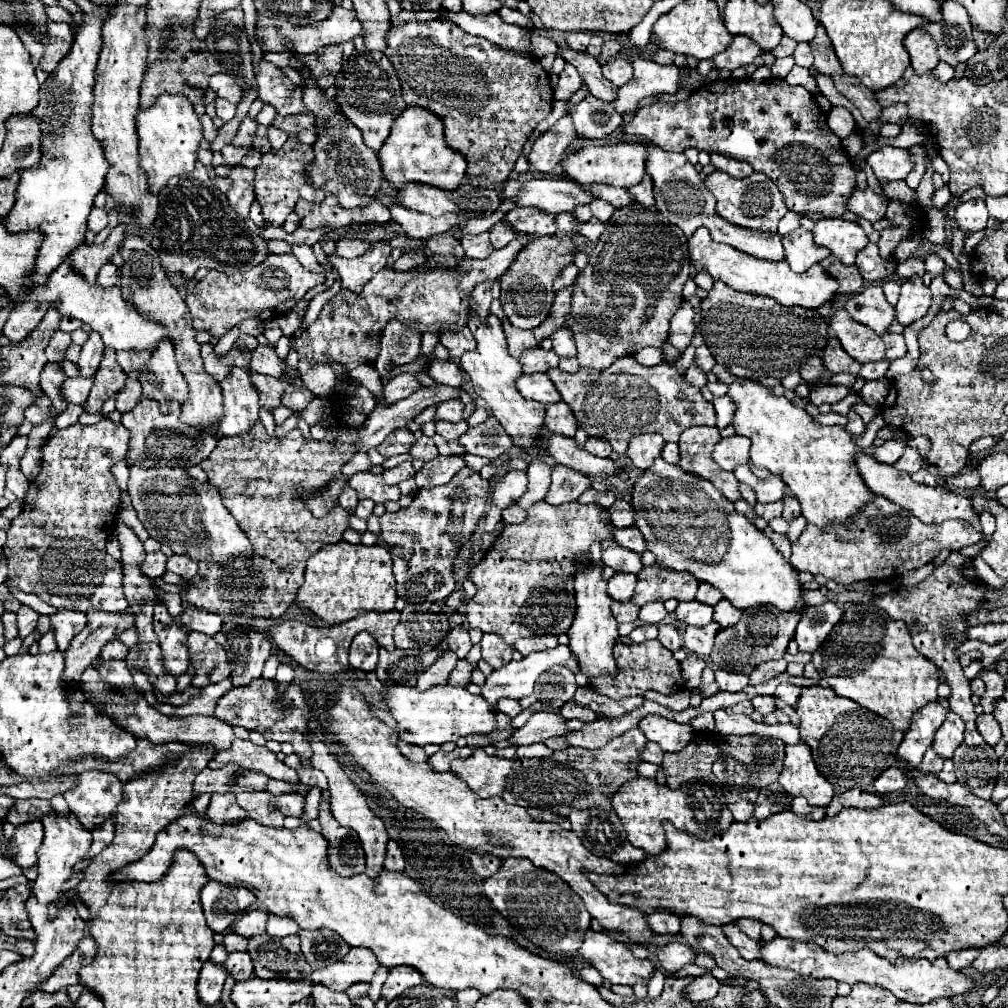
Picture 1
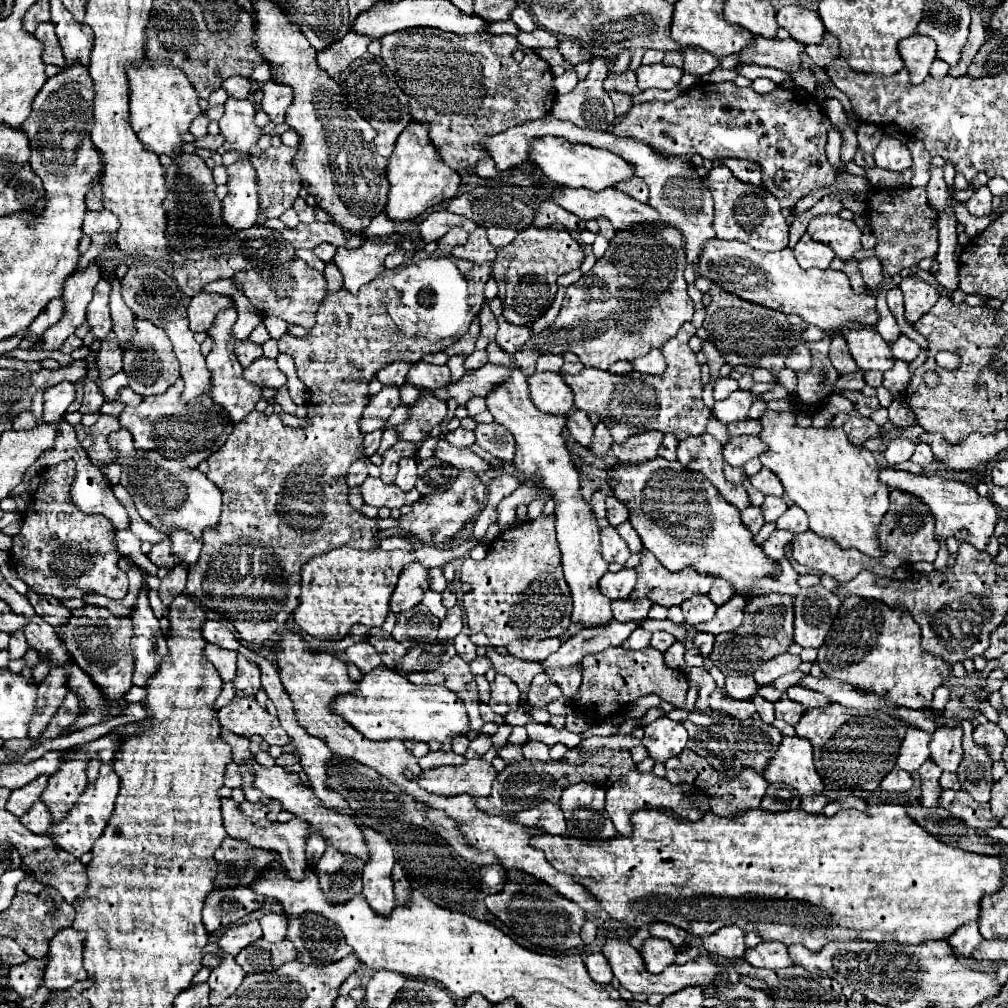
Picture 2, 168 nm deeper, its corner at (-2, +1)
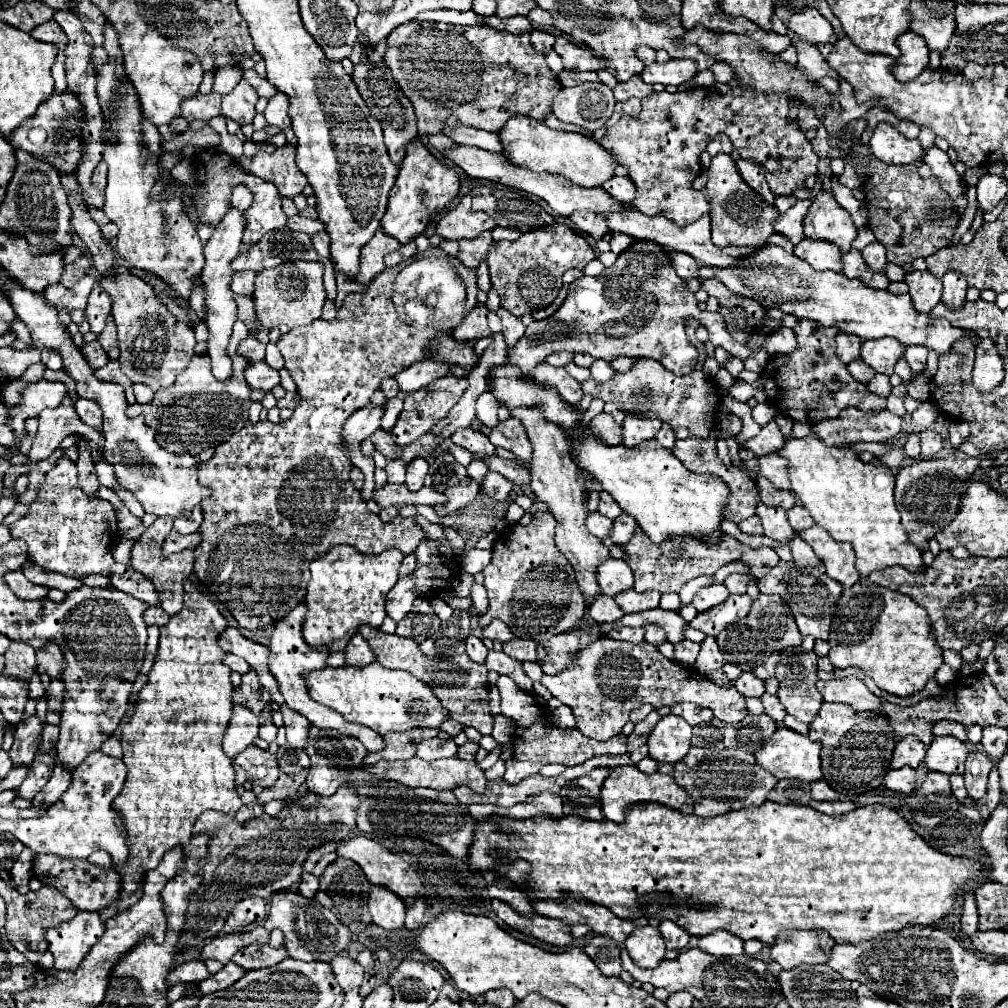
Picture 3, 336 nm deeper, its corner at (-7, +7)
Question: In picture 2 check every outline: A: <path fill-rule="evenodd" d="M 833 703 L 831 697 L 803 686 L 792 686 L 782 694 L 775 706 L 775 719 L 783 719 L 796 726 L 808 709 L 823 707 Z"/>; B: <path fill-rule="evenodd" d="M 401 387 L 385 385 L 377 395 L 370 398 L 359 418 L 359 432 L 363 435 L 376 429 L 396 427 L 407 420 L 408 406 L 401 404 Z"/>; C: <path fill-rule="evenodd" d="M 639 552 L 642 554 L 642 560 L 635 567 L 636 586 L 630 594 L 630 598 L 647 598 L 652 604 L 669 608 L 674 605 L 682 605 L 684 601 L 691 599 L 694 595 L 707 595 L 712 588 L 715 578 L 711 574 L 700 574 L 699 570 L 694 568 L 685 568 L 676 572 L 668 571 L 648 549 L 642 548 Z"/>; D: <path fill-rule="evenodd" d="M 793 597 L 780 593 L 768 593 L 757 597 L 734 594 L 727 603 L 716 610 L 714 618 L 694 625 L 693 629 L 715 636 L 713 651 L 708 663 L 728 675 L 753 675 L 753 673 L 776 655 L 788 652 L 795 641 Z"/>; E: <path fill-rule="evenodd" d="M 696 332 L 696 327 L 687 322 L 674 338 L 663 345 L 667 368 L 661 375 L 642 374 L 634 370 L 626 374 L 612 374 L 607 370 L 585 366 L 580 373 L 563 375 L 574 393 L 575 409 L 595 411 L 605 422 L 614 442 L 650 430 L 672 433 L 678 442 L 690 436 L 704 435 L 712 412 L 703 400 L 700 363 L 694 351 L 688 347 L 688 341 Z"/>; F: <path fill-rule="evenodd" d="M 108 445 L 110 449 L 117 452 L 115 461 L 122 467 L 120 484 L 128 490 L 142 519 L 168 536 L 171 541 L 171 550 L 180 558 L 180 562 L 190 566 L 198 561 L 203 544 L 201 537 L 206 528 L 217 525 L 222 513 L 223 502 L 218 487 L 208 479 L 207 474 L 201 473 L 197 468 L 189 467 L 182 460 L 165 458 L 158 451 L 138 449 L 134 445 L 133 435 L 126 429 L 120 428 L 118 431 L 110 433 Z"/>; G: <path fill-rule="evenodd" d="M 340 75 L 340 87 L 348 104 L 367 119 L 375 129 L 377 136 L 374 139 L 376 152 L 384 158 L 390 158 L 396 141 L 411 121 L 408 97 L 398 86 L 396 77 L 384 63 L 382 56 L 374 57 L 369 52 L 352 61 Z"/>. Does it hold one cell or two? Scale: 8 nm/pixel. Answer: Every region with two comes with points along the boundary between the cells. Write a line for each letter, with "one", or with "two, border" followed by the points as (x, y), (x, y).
A: two, border (784, 693), (789, 698), (800, 702), (807, 709)
B: two, border (401, 404), (391, 412), (383, 424), (383, 428)
C: one
D: two, border (747, 597), (741, 622), (735, 628), (719, 632), (715, 636)
E: one
F: two, border (168, 536), (175, 529), (182, 529), (200, 538)
G: one

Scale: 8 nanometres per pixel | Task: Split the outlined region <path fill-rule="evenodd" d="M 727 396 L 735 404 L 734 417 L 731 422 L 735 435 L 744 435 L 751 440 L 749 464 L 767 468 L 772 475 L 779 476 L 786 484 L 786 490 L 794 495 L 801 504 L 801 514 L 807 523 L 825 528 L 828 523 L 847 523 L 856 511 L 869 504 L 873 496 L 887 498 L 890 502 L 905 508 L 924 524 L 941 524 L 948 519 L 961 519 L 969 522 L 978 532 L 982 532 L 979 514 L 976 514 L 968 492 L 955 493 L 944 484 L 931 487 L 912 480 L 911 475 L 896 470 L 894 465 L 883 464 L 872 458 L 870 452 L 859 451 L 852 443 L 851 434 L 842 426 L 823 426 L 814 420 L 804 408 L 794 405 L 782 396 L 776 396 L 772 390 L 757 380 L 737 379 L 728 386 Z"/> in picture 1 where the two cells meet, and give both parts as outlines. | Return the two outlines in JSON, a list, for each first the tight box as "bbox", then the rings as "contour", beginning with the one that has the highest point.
[{"bbox":[727,379,873,528],"contour":[[[737,379],[728,386],[727,396],[735,404],[731,422],[735,435],[744,435],[751,440],[749,464],[767,468],[772,475],[779,476],[786,484],[786,490],[794,495],[801,504],[801,514],[807,523],[825,528],[828,523],[847,523],[856,511],[873,499],[872,492],[858,472],[854,460],[859,448],[852,443],[851,434],[842,426],[823,426],[814,420],[804,408],[794,405],[782,396],[776,396],[772,390],[757,380]]]},{"bbox":[854,451,982,532],"contour":[[[859,451],[854,460],[855,466],[862,477],[865,487],[870,489],[873,496],[887,498],[890,502],[905,508],[915,518],[924,524],[941,524],[948,519],[961,519],[969,522],[978,532],[982,532],[979,514],[976,514],[968,492],[955,493],[947,489],[944,484],[931,487],[912,480],[911,475],[896,470],[894,465],[883,464],[872,458],[870,452]]]}]

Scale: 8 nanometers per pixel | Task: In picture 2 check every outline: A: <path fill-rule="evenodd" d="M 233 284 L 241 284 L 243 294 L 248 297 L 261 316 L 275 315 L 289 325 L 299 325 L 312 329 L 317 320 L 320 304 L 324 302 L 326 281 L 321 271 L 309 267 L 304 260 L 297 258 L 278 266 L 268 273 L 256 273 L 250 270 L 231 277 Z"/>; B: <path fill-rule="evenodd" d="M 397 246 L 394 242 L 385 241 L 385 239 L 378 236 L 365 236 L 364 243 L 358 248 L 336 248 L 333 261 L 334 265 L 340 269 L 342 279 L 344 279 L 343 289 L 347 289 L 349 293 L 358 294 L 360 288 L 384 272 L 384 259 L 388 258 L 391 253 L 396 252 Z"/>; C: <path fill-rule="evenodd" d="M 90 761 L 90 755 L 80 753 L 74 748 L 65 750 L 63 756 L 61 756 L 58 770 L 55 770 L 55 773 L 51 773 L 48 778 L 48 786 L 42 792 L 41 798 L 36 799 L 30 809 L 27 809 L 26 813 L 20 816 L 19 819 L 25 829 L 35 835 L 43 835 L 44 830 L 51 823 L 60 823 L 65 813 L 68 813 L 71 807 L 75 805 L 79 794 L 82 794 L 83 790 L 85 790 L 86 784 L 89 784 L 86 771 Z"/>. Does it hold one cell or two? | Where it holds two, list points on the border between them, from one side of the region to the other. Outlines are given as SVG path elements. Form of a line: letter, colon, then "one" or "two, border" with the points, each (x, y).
A: one
B: one
C: two, border (42, 798), (49, 809), (53, 822)

